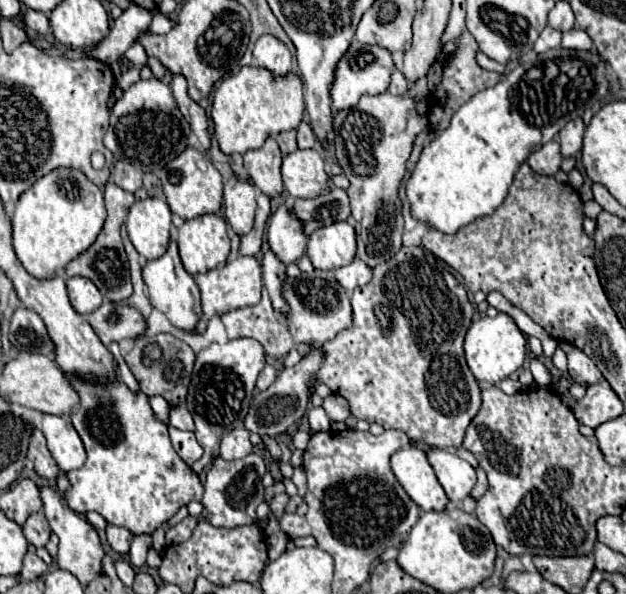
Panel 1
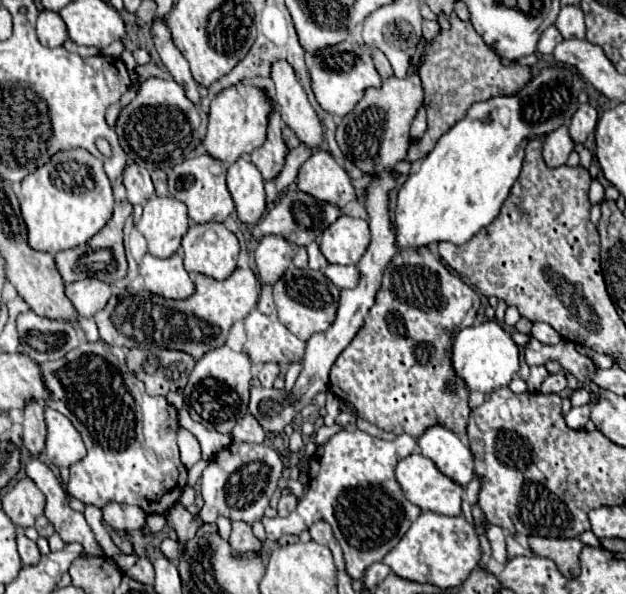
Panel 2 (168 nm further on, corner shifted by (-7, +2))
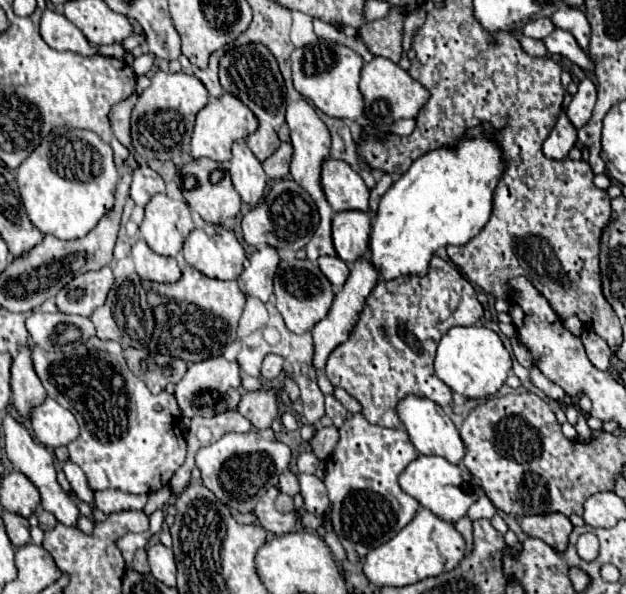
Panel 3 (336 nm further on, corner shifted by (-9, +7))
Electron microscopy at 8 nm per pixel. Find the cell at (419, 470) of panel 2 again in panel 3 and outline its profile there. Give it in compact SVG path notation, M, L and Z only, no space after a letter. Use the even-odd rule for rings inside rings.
M420 454L414 462L406 466L406 470L402 470L398 480L400 480L400 488L406 494L410 494L424 508L428 508L430 512L434 512L436 516L448 522L456 522L462 516L466 516L472 502L476 502L482 496L480 482L464 466L450 464L442 456L422 456Z

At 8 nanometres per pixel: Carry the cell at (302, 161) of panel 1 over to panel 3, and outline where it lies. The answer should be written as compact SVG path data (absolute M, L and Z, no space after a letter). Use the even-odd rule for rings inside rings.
M326 158L326 162L322 162L320 182L326 194L326 200L330 202L334 212L368 210L370 190L360 178L360 174L354 172L344 160Z

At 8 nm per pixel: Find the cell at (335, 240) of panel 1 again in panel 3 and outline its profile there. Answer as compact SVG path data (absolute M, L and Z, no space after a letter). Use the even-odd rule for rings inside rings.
M336 212L332 218L332 242L338 258L348 264L354 264L354 260L366 252L370 232L372 224L368 212Z

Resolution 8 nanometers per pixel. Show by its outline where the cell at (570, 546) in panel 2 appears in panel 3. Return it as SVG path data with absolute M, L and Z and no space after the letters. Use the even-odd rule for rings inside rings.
M546 514L546 516L524 516L520 518L520 526L524 534L532 538L542 538L548 546L562 552L568 546L568 536L572 532L572 524L562 514Z

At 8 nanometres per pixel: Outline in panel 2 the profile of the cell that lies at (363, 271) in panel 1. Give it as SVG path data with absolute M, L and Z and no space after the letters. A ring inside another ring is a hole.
M328 265L324 275L340 289L356 287L356 279L358 279L354 265L346 265L346 267L342 267L342 265Z

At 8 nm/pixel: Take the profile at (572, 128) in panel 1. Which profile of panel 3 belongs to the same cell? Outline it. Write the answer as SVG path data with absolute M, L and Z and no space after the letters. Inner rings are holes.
M584 78L578 84L578 92L574 94L572 104L566 110L570 122L574 124L576 130L580 130L592 118L594 104L596 104L596 86L592 84L590 78Z

